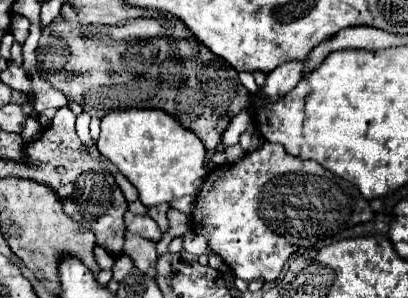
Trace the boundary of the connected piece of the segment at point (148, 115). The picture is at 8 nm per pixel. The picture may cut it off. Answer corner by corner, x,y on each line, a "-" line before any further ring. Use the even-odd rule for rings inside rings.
114,110
114,112
108,112
102,118
98,150
130,180
130,184
138,190
140,202
144,206
158,206
164,202
170,204
172,200
178,200
186,194
196,196
200,192
204,176
208,174
204,170
204,162
206,162
204,144
190,130
182,128
172,116
166,116
166,112
158,112
158,110

